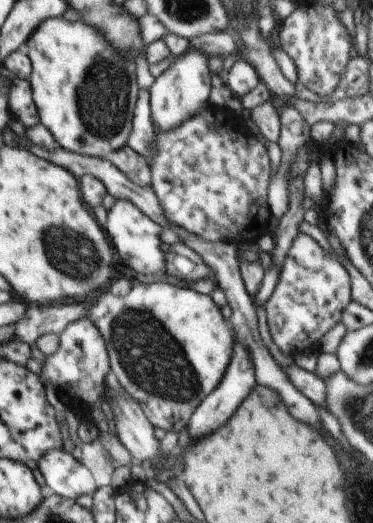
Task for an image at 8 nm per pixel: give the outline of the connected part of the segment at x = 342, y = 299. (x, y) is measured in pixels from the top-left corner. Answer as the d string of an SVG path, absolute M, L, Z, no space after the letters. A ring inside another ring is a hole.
M299 232L263 311L273 342L284 353L296 356L305 349L319 352L320 338L342 319L342 312L351 301L349 274L341 262L327 254L311 236Z

